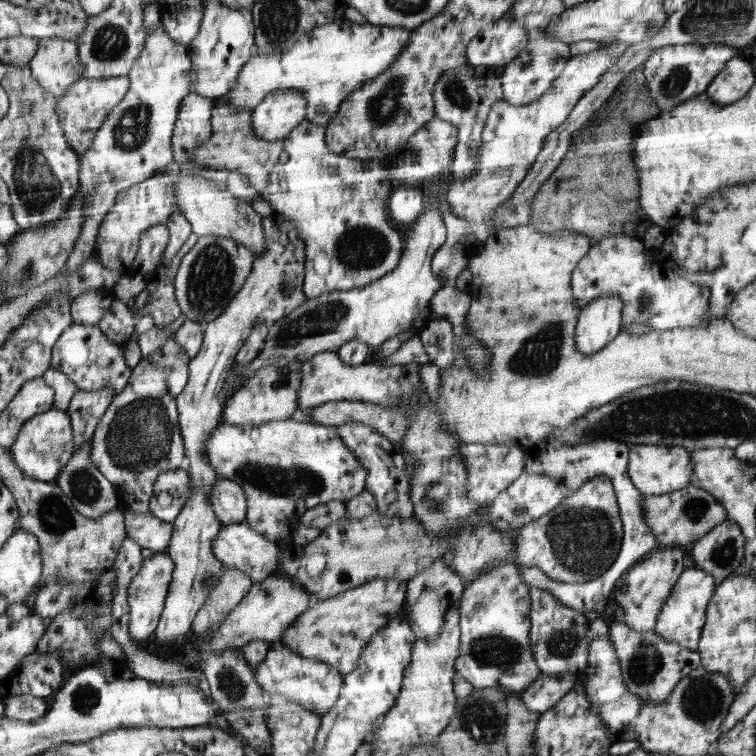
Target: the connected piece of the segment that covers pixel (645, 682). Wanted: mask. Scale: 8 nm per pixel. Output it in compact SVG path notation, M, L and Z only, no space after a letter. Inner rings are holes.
M615 622L609 627L610 642L614 644L616 658L620 662L621 675L632 694L640 696L642 700L652 702L654 706L664 704L669 700L672 689L682 678L688 678L690 672L701 667L701 654L677 643L666 642L662 635L655 630L638 632L632 630L625 622Z

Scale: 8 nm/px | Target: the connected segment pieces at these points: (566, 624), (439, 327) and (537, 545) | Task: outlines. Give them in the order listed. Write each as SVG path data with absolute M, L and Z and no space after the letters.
M531 589L530 646L540 674L574 673L580 675L587 668L589 656L586 615L565 604L560 604L547 590Z
M443 319L431 320L419 333L430 362L441 370L450 368L456 351L452 323Z
M607 476L585 482L544 517L524 525L516 534L517 562L543 570L563 583L585 583L601 577L621 550L622 522L613 482Z

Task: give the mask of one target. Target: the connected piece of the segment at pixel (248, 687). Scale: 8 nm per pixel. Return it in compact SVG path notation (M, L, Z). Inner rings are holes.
M224 650L218 654L208 654L208 658L198 669L206 674L212 700L233 730L240 733L253 748L260 747L265 751L272 747L272 736L266 721L267 710L264 707L266 694L256 683L253 671L244 660L243 652Z

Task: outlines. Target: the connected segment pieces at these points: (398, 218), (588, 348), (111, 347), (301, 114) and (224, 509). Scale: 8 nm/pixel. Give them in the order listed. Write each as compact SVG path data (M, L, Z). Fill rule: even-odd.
M395 187L389 198L388 211L390 220L398 224L412 224L416 222L424 205L424 193L417 188Z
M602 295L580 310L576 326L577 352L594 354L622 333L622 301L618 295Z
M72 323L58 337L51 352L51 368L59 370L74 382L79 390L88 392L96 392L101 388L111 388L115 394L122 392L125 386L129 384L129 378L133 369L127 366L124 356L124 351L119 344L110 342L110 339L105 335L105 331L99 325L83 325L82 323Z
M271 90L261 104L253 108L255 135L270 142L284 140L308 117L307 104L307 98L302 96L299 90Z
M219 481L209 492L209 501L223 524L244 523L247 520L248 498L245 487L240 483Z

